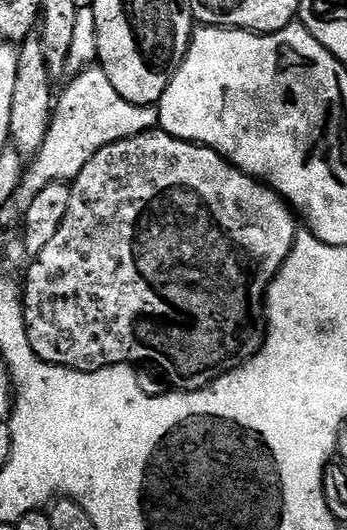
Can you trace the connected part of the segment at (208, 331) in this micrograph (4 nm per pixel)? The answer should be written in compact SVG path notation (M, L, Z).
M162 130L142 132L113 142L97 150L97 154L85 162L85 170L74 173L65 222L61 222L61 230L53 234L45 250L41 250L41 254L30 261L32 264L27 272L27 289L21 292L21 319L27 327L29 346L33 346L33 350L45 362L78 372L96 372L118 364L163 364L165 371L175 372L176 389L196 392L208 388L218 376L240 368L263 348L265 332L260 325L259 328L255 325L253 317L247 316L247 299L251 296L251 283L255 280L256 298L259 302L266 301L267 289L295 245L295 220L297 224L296 213L272 188L245 175L224 156L211 148L204 148L202 144L179 140Z

